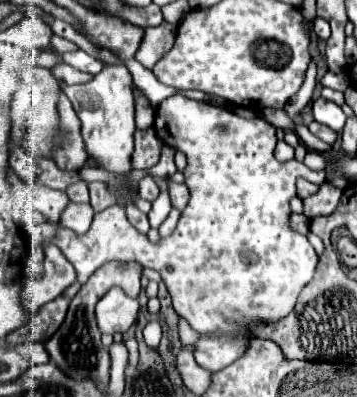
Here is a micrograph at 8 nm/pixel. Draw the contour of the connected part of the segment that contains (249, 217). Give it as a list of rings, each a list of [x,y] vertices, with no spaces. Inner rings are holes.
[[[183,95],[169,97],[159,103],[155,113],[155,131],[165,145],[171,145],[187,157],[183,175],[191,199],[169,237],[161,237],[159,243],[149,241],[147,235],[139,233],[129,223],[125,207],[121,205],[113,205],[97,213],[93,217],[91,229],[85,235],[77,235],[47,223],[27,227],[27,233],[33,245],[55,243],[75,267],[79,283],[85,283],[99,267],[109,261],[139,261],[143,268],[161,273],[173,299],[173,309],[191,325],[191,329],[202,335],[193,345],[195,361],[209,371],[219,371],[237,361],[241,353],[249,349],[255,325],[287,317],[293,311],[303,287],[313,279],[319,257],[309,239],[291,229],[289,201],[297,195],[299,177],[321,185],[327,175],[325,171],[313,171],[299,161],[279,163],[273,155],[277,145],[277,129],[263,117],[243,119],[223,107],[187,99]]]

